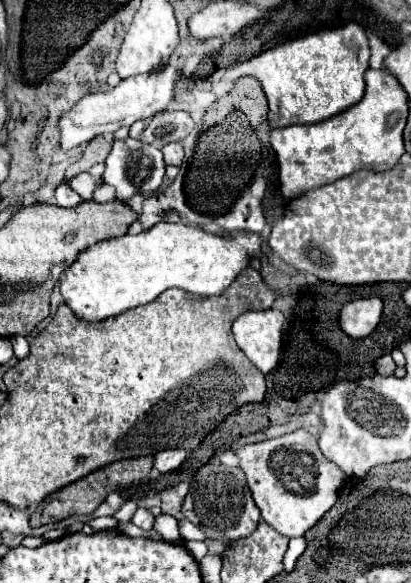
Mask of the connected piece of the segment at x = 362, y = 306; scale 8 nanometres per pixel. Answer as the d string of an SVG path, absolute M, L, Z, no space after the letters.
M374 295L368 299L356 299L342 307L340 311L340 327L350 337L366 337L376 329L381 321L383 303Z

